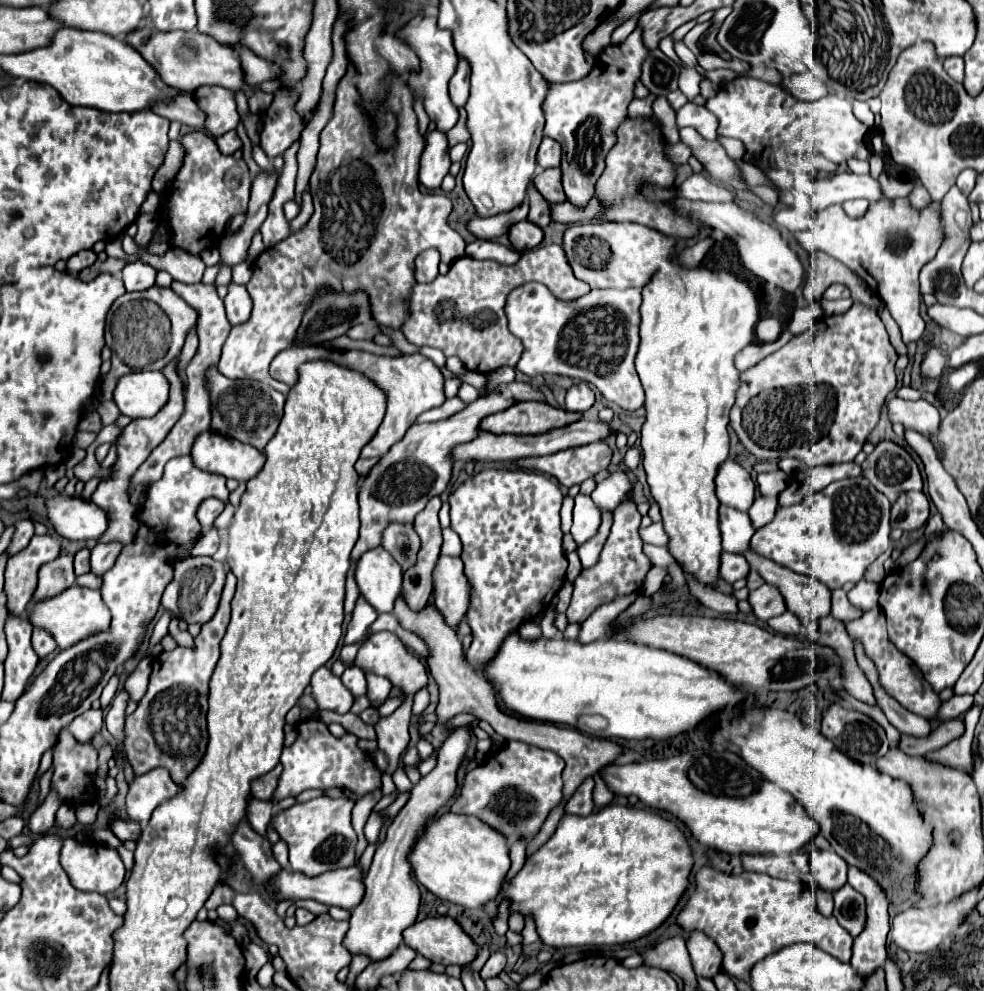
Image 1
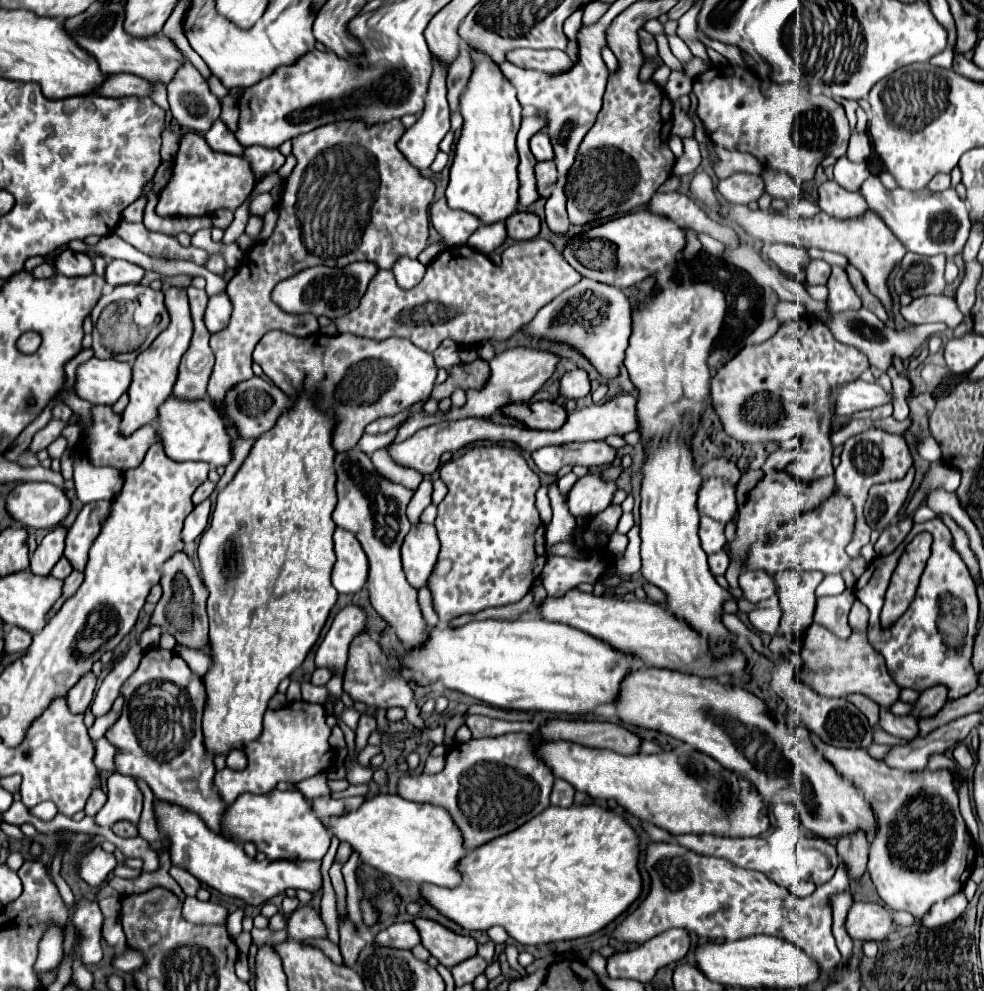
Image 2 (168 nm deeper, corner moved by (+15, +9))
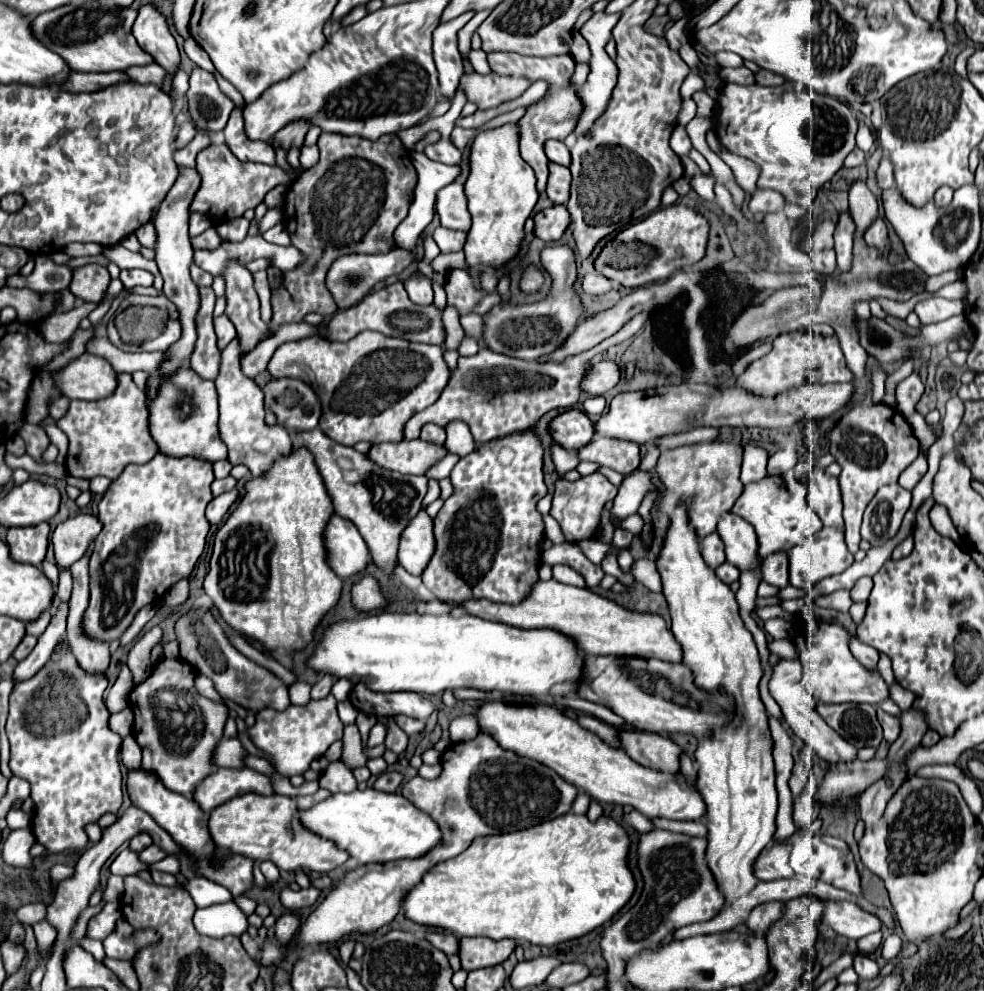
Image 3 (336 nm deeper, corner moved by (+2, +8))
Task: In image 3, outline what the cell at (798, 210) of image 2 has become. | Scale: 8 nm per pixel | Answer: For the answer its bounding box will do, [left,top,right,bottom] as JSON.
[914,297,964,325]

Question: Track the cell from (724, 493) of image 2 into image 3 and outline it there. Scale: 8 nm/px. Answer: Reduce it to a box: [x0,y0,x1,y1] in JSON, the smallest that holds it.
[716,511,758,571]

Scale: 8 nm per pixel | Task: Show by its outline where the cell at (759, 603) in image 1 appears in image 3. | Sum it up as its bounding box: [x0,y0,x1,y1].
[762,553,788,589]

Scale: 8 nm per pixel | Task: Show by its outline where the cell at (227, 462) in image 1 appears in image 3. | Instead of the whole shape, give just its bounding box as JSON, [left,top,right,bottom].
[146,367,226,461]

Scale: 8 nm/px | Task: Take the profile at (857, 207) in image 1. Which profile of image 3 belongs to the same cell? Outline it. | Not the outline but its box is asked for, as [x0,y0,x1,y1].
[864,217,888,251]

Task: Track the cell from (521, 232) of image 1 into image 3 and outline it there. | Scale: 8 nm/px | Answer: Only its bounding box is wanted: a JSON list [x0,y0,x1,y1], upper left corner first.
[534,205,570,241]

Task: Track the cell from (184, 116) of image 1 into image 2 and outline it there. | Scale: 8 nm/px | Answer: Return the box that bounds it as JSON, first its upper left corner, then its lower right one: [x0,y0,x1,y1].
[93,74,151,98]

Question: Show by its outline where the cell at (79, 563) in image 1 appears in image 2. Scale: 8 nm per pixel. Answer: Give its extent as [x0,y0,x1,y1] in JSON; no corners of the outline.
[51,556,71,580]

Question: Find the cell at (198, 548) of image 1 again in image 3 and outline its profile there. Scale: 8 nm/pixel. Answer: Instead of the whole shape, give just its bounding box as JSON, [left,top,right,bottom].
[206,491,238,525]

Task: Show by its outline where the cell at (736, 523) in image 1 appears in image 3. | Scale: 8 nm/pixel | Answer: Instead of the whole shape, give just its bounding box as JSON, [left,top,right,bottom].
[702,533,726,569]

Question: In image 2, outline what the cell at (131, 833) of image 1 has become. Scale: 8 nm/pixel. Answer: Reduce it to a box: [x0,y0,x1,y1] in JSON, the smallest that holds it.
[113,822,137,838]

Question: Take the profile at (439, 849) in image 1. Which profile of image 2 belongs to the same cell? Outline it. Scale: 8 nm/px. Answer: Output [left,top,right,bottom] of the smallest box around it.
[321,794,465,888]

